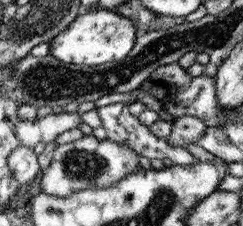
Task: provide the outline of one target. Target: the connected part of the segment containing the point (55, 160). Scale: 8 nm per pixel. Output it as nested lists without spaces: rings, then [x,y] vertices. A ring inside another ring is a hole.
[[[83,135],[75,141],[58,144],[47,169],[38,176],[40,192],[64,199],[79,190],[111,186],[138,168],[135,155],[136,152],[128,146],[111,142],[107,138],[99,140],[93,135]]]

